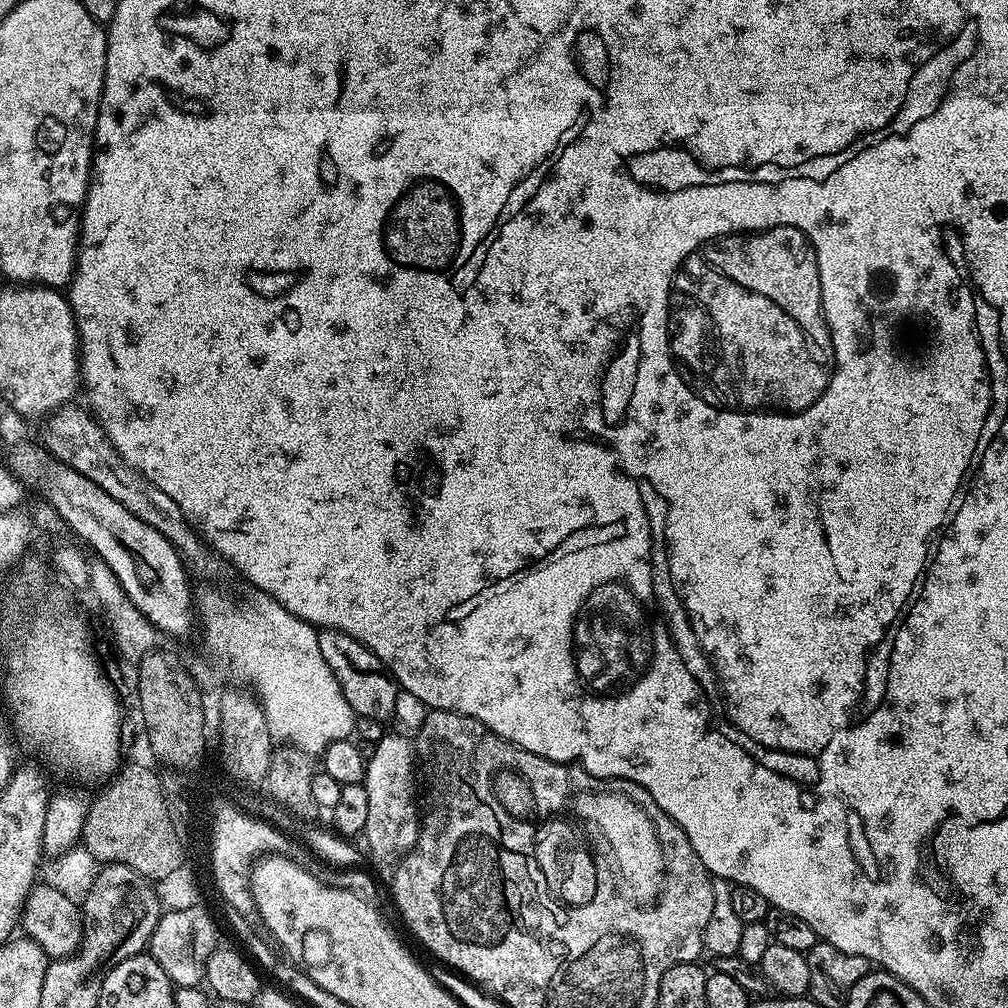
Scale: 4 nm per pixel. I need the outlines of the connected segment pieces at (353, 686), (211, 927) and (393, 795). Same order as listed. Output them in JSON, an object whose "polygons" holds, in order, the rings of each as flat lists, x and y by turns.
{"polygons":[[[326,628,320,632,318,650,322,650,322,658,326,658,326,666,334,674,340,684,346,702,350,702,352,711,357,717,368,720,388,720,396,712,396,692,398,685,388,674,384,663,362,642,350,638,350,634]],[[203,903,182,910,167,910,157,922,149,940,148,954,177,987,199,987,204,980,206,962,218,946,216,926]],[[386,736,377,741,374,755,365,763,363,781,366,799,370,801,363,832,370,838,373,857,403,857,416,842,421,817,416,816,414,808,414,774,416,775,416,760,409,739,407,742,400,736]]]}

